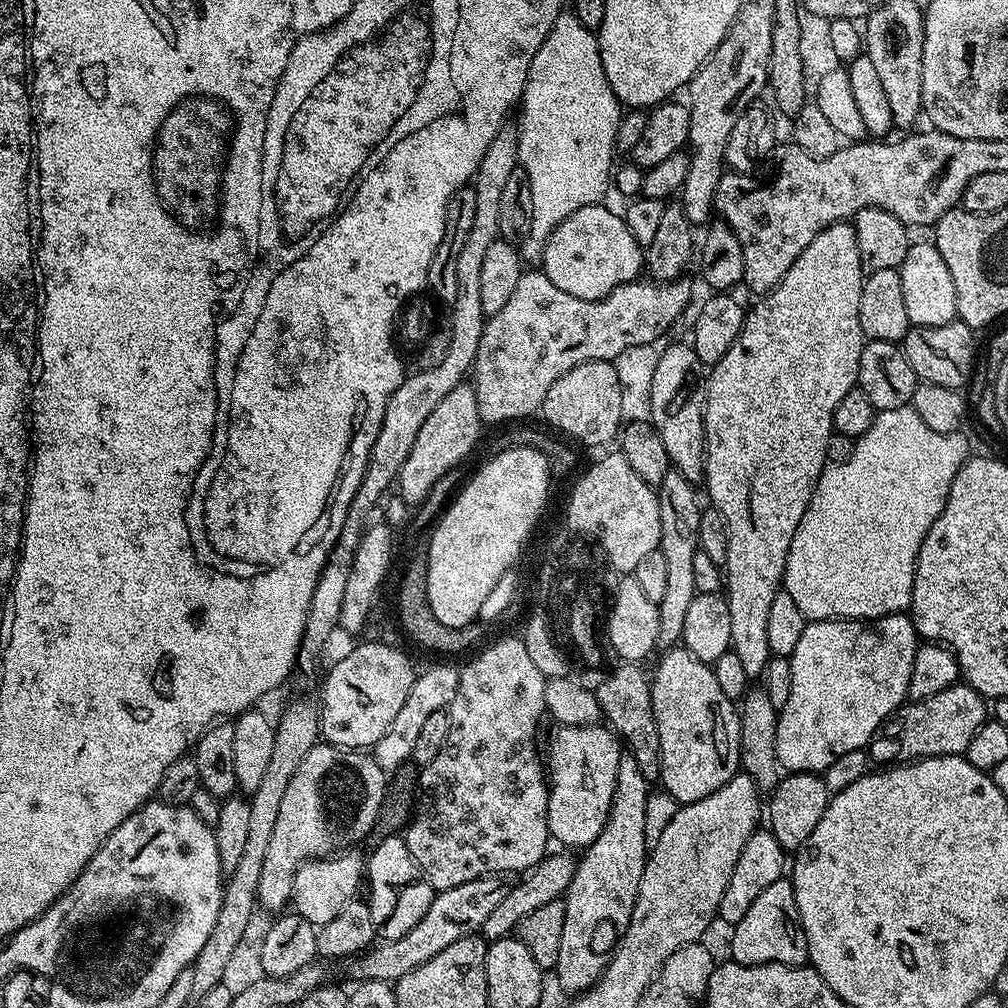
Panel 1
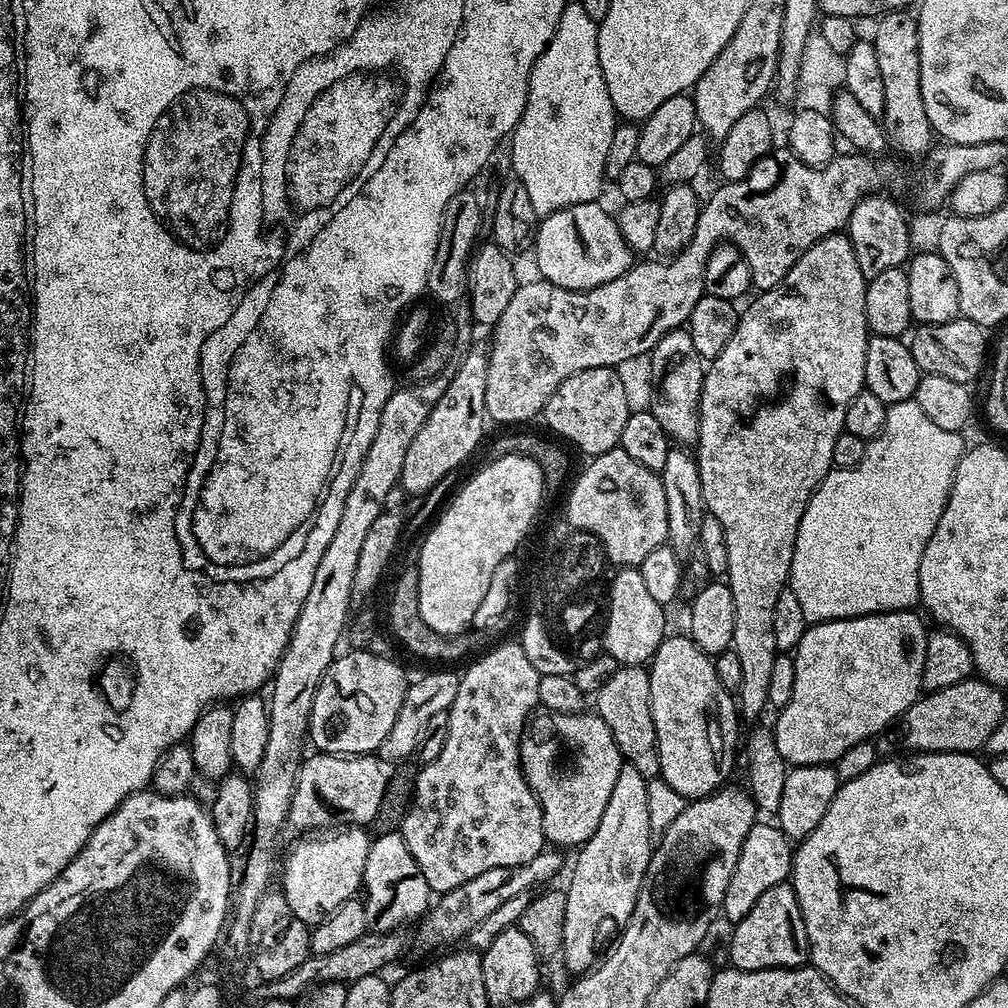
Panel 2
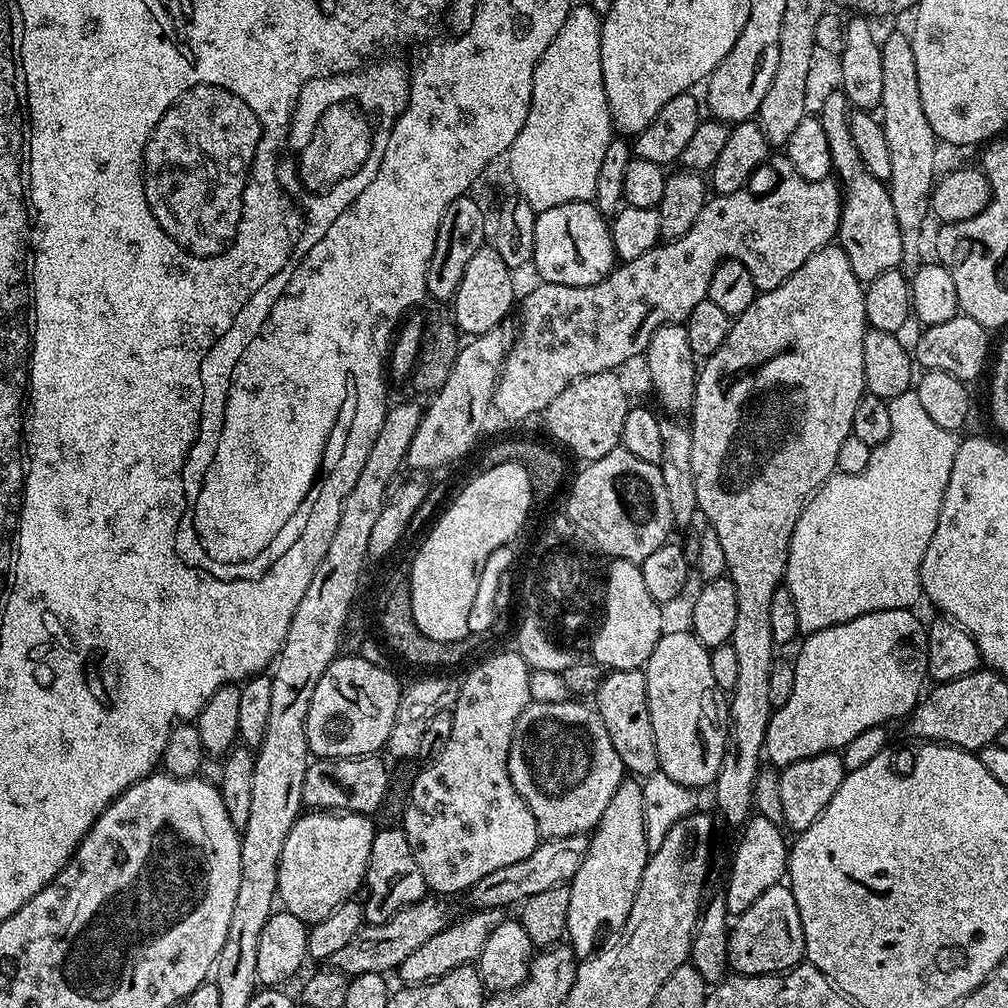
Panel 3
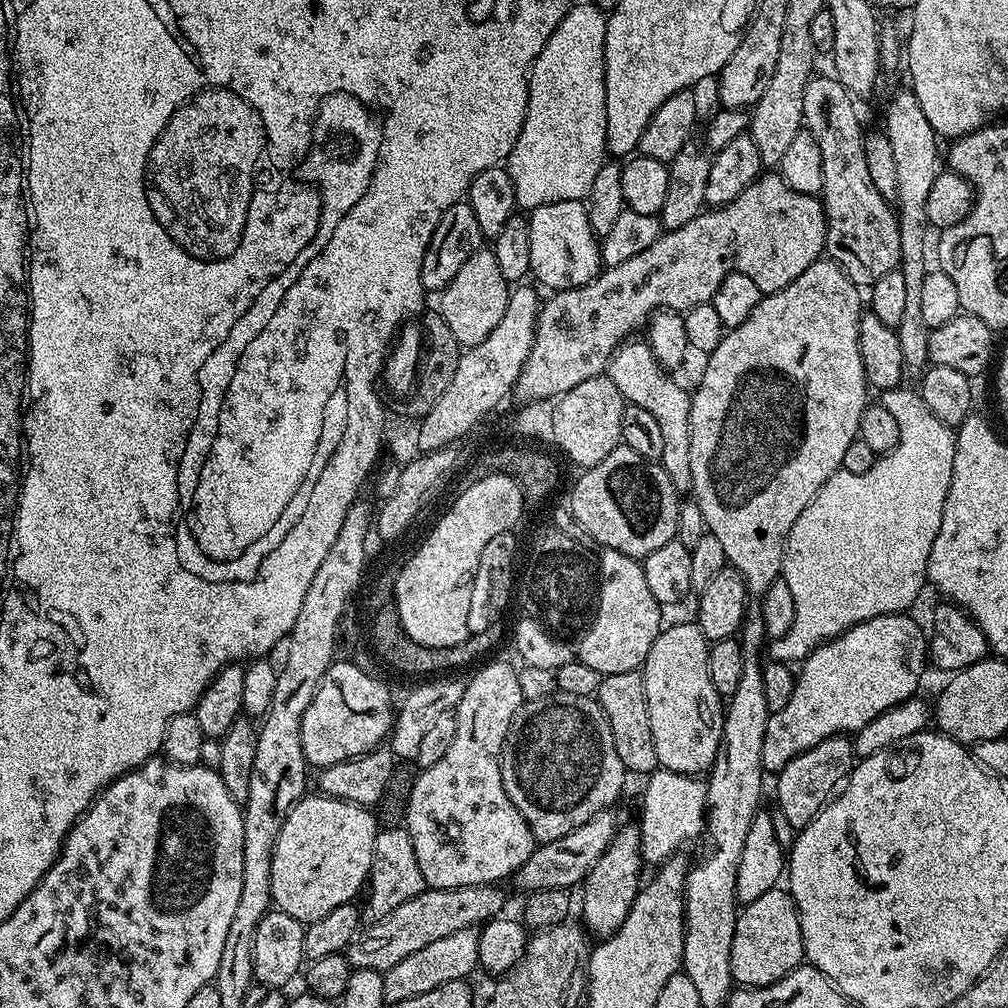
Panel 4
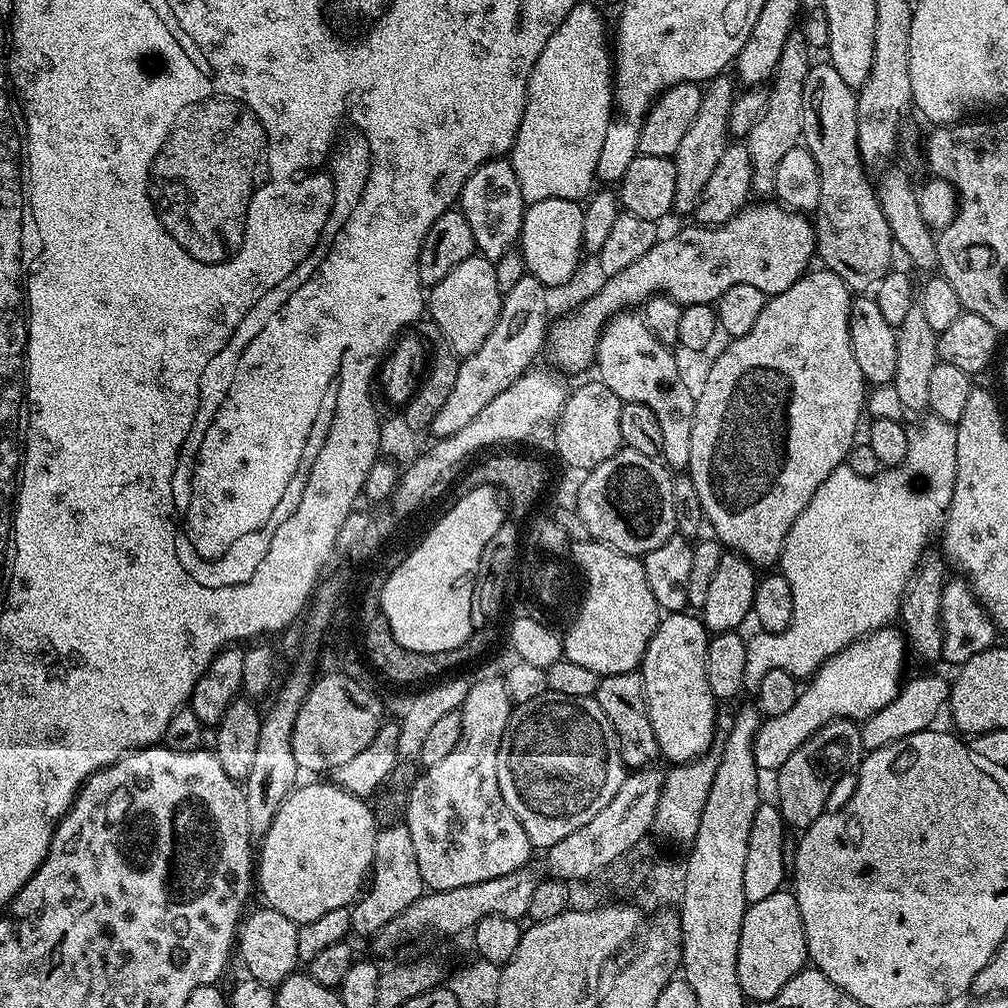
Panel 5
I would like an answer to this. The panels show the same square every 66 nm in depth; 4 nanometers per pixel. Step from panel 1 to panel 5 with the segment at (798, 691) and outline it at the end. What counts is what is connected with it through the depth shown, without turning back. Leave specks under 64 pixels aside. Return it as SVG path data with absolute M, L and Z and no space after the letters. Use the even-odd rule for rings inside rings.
M885 626L866 634L861 640L855 640L850 646L838 650L838 654L830 657L819 670L810 677L808 684L799 689L794 706L786 710L786 714L769 716L761 723L758 734L754 738L754 758L756 766L761 773L775 773L822 726L826 726L831 720L854 720L862 722L870 718L870 714L878 714L882 706L890 706L896 695L900 693L904 676L904 655L909 655L910 648L906 643L906 637L899 627Z

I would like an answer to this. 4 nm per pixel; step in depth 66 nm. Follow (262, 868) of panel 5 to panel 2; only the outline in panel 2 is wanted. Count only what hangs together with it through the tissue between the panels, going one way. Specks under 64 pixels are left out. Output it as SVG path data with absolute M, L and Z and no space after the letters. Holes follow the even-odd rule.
M340 826L335 830L324 830L319 834L308 834L305 840L300 840L292 848L292 853L287 853L282 864L282 880L284 876L284 904L287 911L294 918L309 926L315 926L330 918L338 906L353 899L361 891L366 870L366 854L370 843L365 829L360 826Z

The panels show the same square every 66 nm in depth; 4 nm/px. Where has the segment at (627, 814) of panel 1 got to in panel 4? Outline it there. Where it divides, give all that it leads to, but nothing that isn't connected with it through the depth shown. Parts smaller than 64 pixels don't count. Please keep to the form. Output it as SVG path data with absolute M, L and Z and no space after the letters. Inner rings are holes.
M635 823L628 824L625 828L623 825L602 854L602 858L594 862L588 877L582 882L584 901L581 904L579 901L578 912L580 908L584 915L583 927L591 935L593 932L596 938L607 938L620 929L626 914L630 914L634 898L642 891L640 866L642 867L639 827Z

